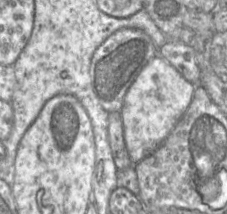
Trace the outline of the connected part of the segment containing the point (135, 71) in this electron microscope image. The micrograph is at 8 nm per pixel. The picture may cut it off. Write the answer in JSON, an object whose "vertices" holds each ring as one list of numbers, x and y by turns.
{"vertices":[[122,28,111,34,94,52,90,64,92,88,108,112,120,112,124,96,148,61,158,54,152,39,142,30]]}

